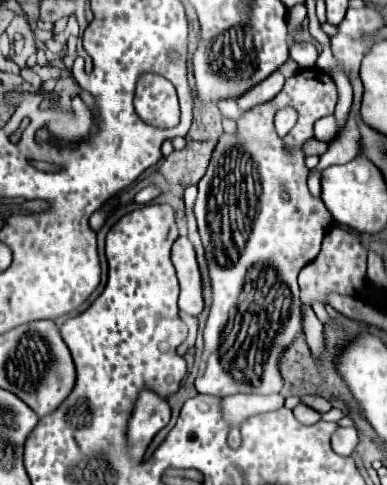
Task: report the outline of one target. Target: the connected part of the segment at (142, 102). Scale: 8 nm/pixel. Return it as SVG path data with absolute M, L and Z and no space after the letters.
M147 73L141 77L141 81L137 81L133 103L137 115L153 127L169 129L179 125L179 101L175 87L161 75Z

